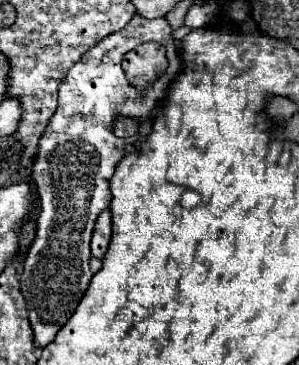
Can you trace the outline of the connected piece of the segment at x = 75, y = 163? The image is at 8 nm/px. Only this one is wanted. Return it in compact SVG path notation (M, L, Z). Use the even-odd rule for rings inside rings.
M135 16L125 28L103 38L99 46L93 46L61 80L57 112L39 138L39 150L33 160L31 180L37 186L41 218L37 218L35 238L21 260L23 264L19 272L19 286L27 302L37 348L45 348L53 342L61 326L75 312L75 306L83 298L93 276L89 270L91 232L97 216L111 204L109 180L127 154L127 140L113 134L117 116L131 114L139 116L141 124L143 120L145 124L151 124L153 112L159 108L159 102L163 102L179 72L181 58L169 22L165 18L147 20ZM149 40L165 46L169 68L153 86L139 92L125 80L121 60L129 50Z

